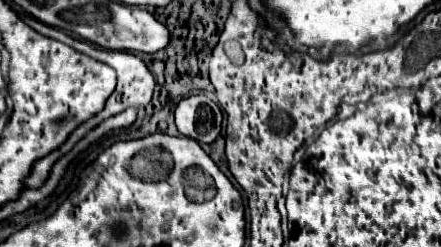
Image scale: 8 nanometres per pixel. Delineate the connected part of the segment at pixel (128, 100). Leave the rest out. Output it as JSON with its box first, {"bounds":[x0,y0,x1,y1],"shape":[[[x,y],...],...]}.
{"bounds":[20,16,156,130],"shape":[[[20,16],[20,18],[22,18],[30,28],[34,28],[36,32],[40,32],[40,34],[44,34],[44,36],[48,36],[48,38],[54,38],[54,40],[58,40],[58,42],[64,42],[64,44],[68,44],[70,48],[74,48],[74,50],[78,50],[78,52],[90,56],[90,58],[96,58],[96,60],[100,60],[100,62],[104,62],[104,64],[108,64],[108,66],[112,66],[112,68],[116,70],[116,74],[118,74],[118,86],[116,86],[114,94],[108,98],[104,110],[102,110],[100,114],[96,114],[96,116],[88,122],[88,124],[90,124],[90,130],[96,128],[96,126],[98,126],[100,122],[104,122],[106,118],[116,116],[116,114],[120,114],[120,112],[124,112],[124,110],[128,110],[128,108],[138,110],[138,108],[150,104],[152,94],[154,94],[154,84],[156,84],[156,82],[154,82],[154,76],[150,74],[148,66],[146,66],[138,56],[128,54],[128,52],[114,52],[114,50],[102,50],[102,48],[96,48],[96,46],[92,46],[92,44],[88,44],[88,42],[84,42],[84,40],[76,40],[76,38],[68,36],[66,32],[62,32],[62,30],[58,30],[58,28],[46,26],[46,24],[34,20],[32,16]]]}

